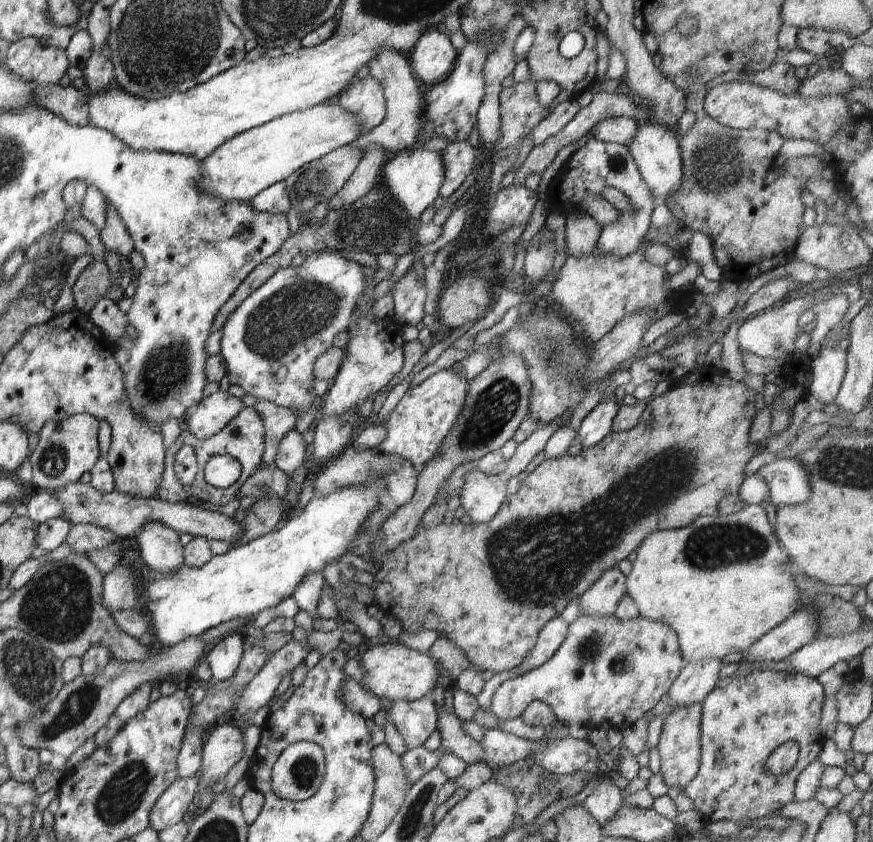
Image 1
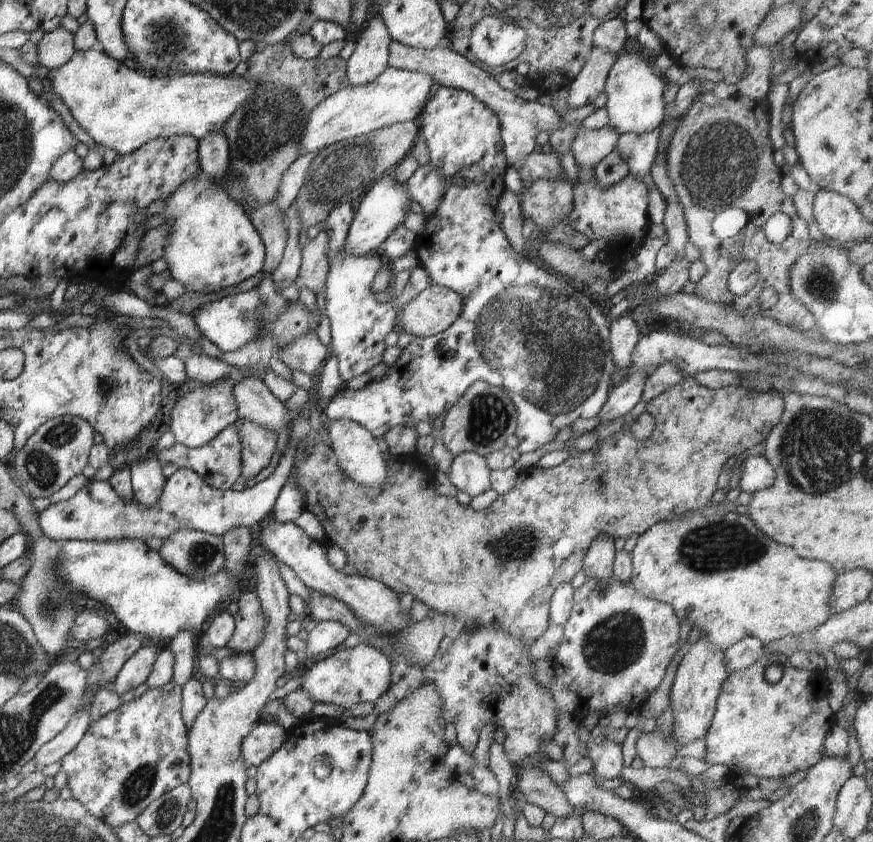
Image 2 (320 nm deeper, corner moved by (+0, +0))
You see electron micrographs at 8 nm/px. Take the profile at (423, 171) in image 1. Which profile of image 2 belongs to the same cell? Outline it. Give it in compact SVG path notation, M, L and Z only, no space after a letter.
M390 172L372 185L361 200L356 203L354 218L349 226L345 240L347 253L354 257L364 257L374 254L376 249L384 242L389 234L403 224L404 215L410 208L411 196L404 183L396 183Z

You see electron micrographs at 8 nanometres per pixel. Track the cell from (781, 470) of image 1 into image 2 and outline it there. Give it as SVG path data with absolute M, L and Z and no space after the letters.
M764 455L743 457L739 486L742 491L753 493L768 488L774 482L774 469Z

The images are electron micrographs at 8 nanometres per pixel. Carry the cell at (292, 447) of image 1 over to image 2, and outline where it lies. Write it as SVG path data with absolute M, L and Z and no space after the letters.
M244 377L239 383L233 384L233 393L237 402L238 414L240 419L246 419L250 422L273 430L277 436L282 428L290 425L289 410L284 406L281 400L278 400L270 392L270 389L262 382L260 377Z

